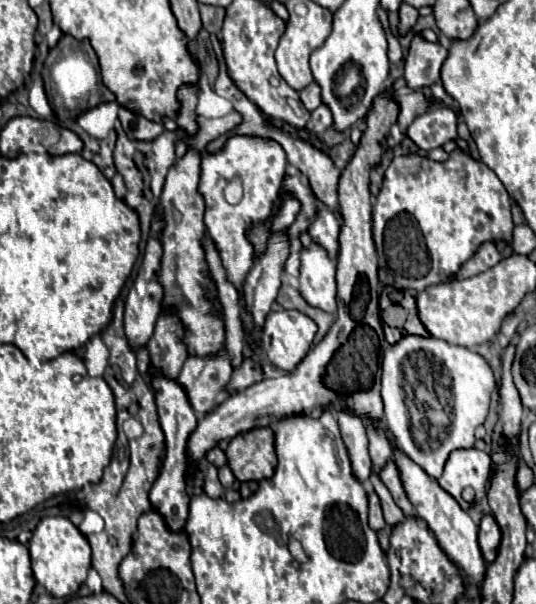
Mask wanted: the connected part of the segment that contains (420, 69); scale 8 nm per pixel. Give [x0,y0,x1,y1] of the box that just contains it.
[405,36,447,90]

